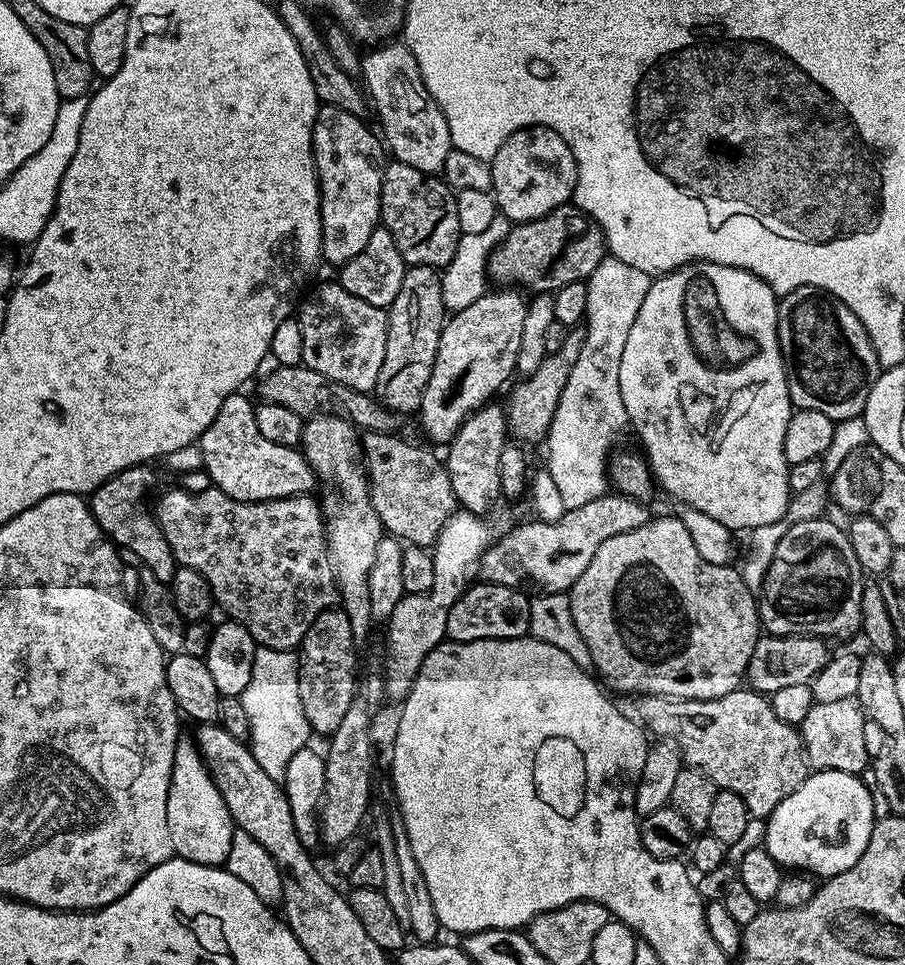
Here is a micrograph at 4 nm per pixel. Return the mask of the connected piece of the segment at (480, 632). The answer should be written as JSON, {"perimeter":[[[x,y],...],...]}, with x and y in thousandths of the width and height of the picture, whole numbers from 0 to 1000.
{"perimeter":[[[523,604],[508,617],[493,640],[493,660],[514,667],[525,663],[570,663],[585,658],[587,621],[580,615],[554,605]]]}

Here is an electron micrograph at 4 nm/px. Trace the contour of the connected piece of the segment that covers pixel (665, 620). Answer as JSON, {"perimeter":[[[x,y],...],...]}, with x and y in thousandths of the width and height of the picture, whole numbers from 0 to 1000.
{"perimeter":[[[746,534],[717,537],[705,549],[692,549],[692,553],[678,553],[678,558],[670,558],[665,566],[656,574],[652,587],[643,591],[643,599],[634,603],[630,611],[630,632],[634,636],[634,649],[639,649],[639,657],[643,657],[643,665],[648,665],[648,674],[652,674],[654,691],[657,699],[677,718],[698,717],[713,721],[741,721],[745,725],[788,725],[814,716],[823,704],[829,678],[833,678],[835,664],[842,658],[840,631],[832,610],[824,607],[821,596],[812,588],[789,587],[771,574],[762,558],[762,552]]]}

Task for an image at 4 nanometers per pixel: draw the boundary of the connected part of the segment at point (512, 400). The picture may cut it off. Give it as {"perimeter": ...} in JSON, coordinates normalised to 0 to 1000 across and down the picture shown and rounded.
{"perimeter":[[[638,338],[629,343],[623,358],[615,365],[607,365],[601,370],[599,379],[594,379],[594,383],[587,385],[582,392],[576,393],[579,394],[576,398],[565,399],[567,402],[561,410],[561,419],[559,418],[559,430],[561,447],[567,457],[583,461],[592,460],[596,456],[598,459],[604,453],[612,433],[612,425],[617,425],[617,412],[621,412],[621,404],[625,404],[625,396],[630,396],[630,383],[634,383],[634,375],[639,375],[639,367],[643,367],[644,358],[645,340]]]}

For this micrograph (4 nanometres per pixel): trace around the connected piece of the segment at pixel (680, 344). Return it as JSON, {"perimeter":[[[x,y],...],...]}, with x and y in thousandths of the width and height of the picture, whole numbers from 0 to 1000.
{"perimeter":[[[781,272],[756,274],[743,282],[726,285],[714,310],[709,312],[709,321],[705,321],[705,330],[701,330],[701,338],[696,338],[696,347],[693,348],[692,359],[687,362],[687,379],[683,379],[683,400],[687,404],[687,417],[692,421],[697,447],[703,447],[712,459],[709,468],[720,486],[724,501],[728,505],[730,502],[747,520],[767,525],[810,549],[830,549],[865,539],[871,520],[877,513],[871,498],[873,482],[869,479],[869,470],[864,466],[869,441],[875,432],[877,420],[873,412],[871,389],[860,354],[860,305],[842,287],[825,282],[823,278]]]}

